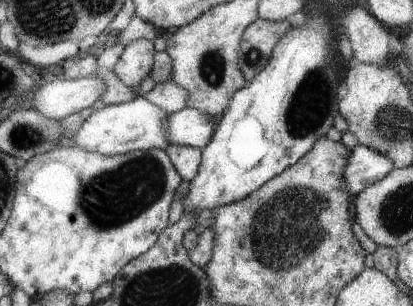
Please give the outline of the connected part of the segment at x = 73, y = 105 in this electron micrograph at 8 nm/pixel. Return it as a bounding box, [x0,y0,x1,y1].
[35,78,107,122]

